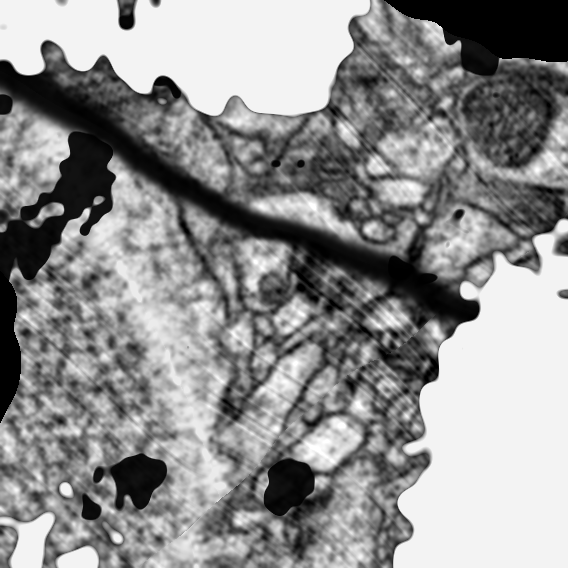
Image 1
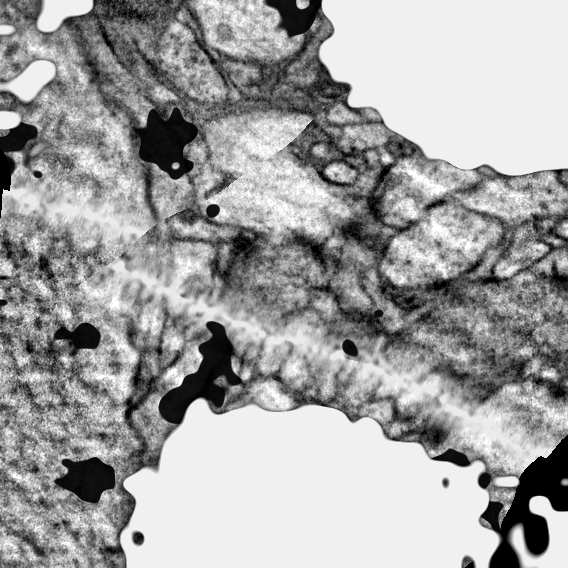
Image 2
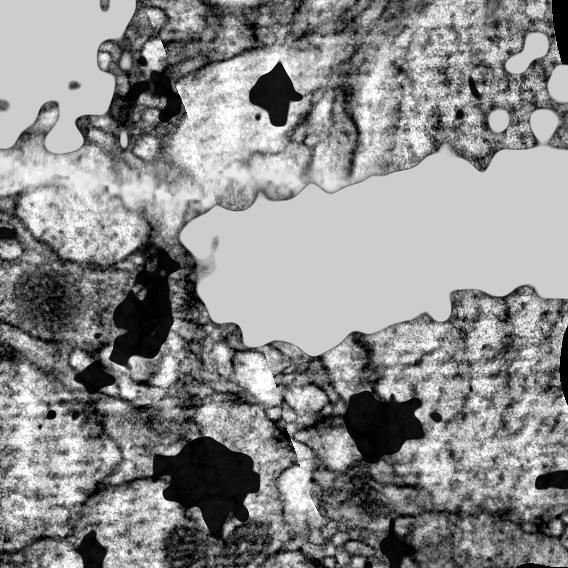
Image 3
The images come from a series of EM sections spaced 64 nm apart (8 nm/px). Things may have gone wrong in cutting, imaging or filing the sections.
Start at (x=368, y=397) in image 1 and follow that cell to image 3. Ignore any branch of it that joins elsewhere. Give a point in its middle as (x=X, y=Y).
(x=224, y=355)

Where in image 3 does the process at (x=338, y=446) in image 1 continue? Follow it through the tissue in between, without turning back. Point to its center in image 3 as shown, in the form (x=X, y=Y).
(x=254, y=374)

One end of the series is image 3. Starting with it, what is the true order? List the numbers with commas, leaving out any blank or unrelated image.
3, 2, 1

